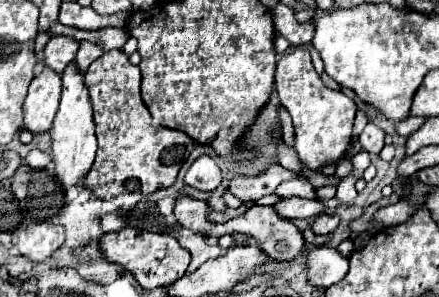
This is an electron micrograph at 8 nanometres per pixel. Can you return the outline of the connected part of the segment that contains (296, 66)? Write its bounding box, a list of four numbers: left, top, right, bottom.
[276,48,356,172]

